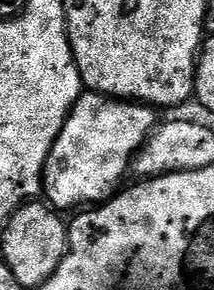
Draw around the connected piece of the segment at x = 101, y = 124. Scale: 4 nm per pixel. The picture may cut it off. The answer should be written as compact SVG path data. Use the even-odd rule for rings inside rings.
M84 91L67 116L65 126L61 126L57 142L53 142L49 150L43 171L46 203L56 210L79 210L108 199L124 183L123 175L132 167L135 153L155 131L155 115L156 109L150 104L117 100L100 96L97 92Z

